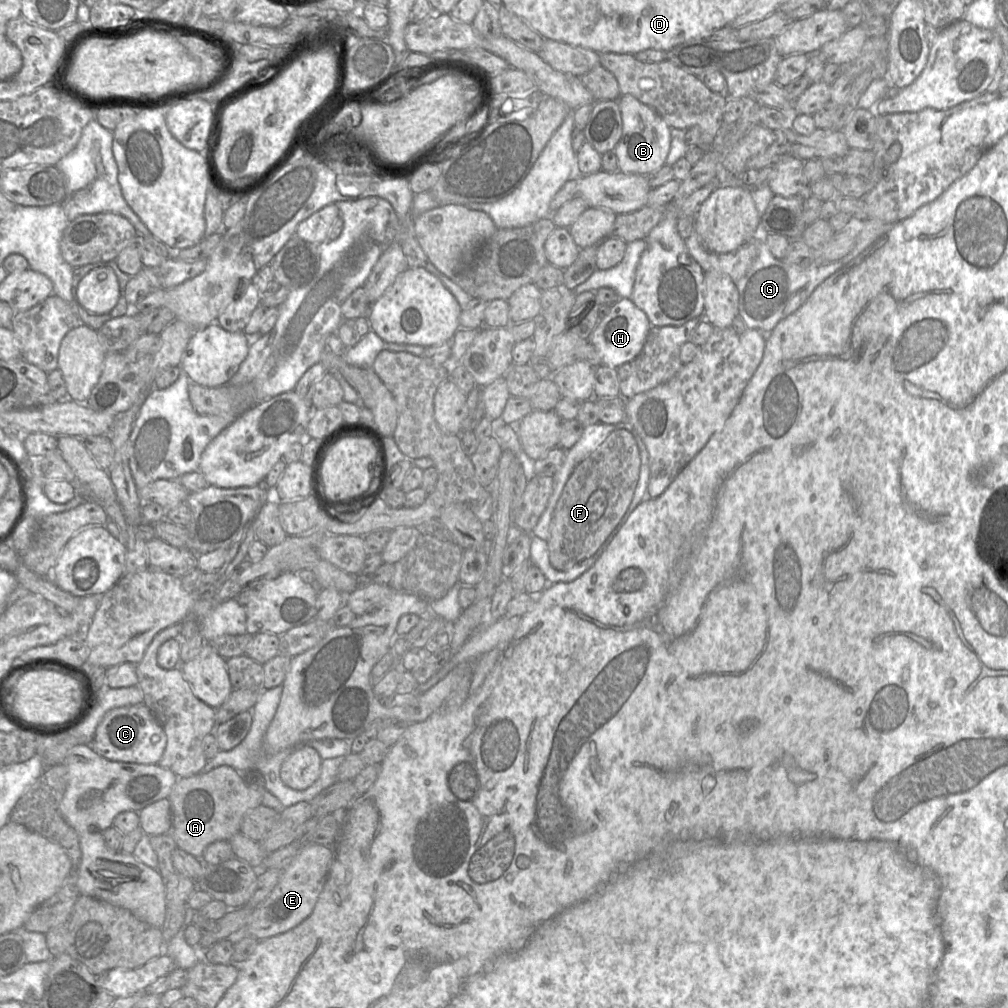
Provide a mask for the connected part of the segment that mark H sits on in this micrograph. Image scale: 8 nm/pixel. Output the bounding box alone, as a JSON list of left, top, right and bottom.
[588,298,651,369]

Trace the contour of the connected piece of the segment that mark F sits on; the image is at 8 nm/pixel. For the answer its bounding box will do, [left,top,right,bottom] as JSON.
[547,430,641,570]

